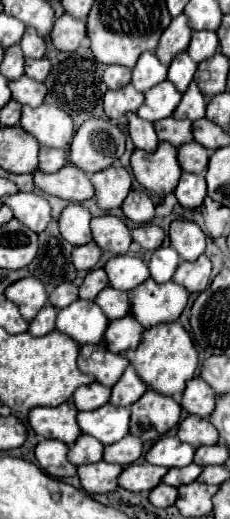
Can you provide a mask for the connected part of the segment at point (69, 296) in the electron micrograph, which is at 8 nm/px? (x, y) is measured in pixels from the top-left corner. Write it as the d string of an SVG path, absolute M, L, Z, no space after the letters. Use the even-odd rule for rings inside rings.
M71 282L59 284L59 286L49 294L49 302L51 302L57 310L69 306L69 304L75 302L77 298L79 298L79 288L77 288L75 284L71 284Z

